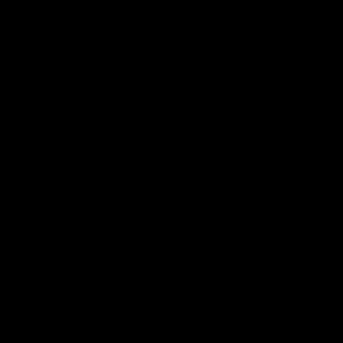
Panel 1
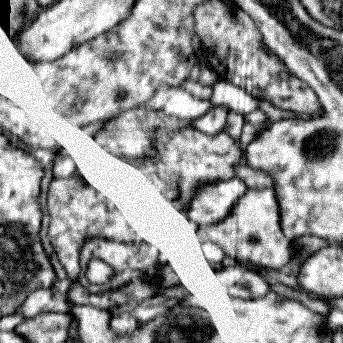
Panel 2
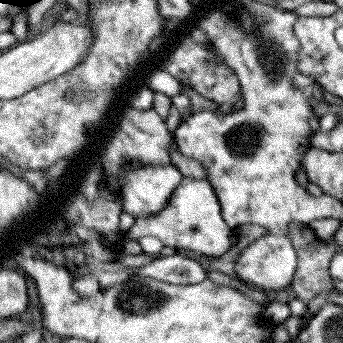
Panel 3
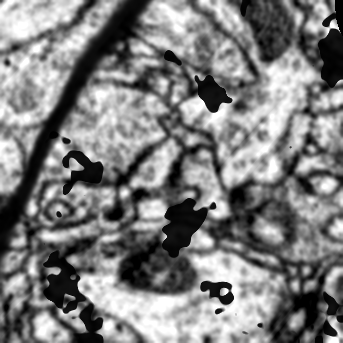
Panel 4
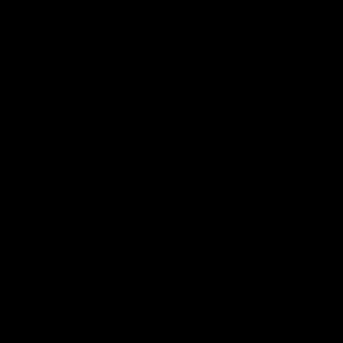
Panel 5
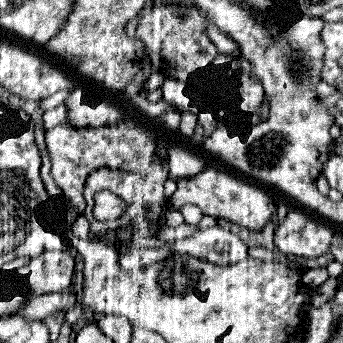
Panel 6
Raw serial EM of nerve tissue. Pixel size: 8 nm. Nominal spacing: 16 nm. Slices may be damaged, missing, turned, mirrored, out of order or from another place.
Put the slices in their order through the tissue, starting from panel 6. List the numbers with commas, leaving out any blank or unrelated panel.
6, 3, 2, 4

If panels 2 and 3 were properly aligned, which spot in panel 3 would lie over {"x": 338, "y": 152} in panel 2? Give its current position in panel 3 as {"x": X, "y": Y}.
{"x": 261, "y": 146}

